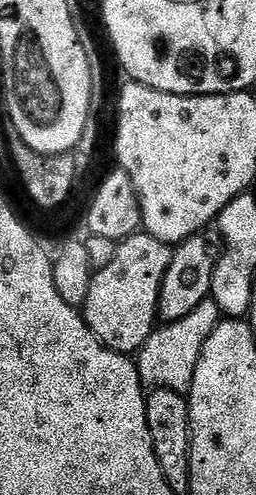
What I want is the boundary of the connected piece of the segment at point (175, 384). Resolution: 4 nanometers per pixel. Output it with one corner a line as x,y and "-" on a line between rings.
209,298
194,306
194,310
186,314
186,318
157,327
138,353
140,380
144,383
145,389
165,388
181,394
187,393
194,378
194,370
198,366
198,358
202,354
202,346
206,346
206,338
214,334
221,319
218,306

